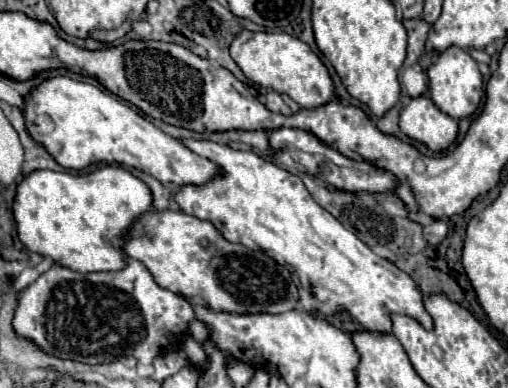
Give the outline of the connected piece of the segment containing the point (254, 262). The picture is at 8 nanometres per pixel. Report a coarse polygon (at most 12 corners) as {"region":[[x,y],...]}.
{"region":[[177,209],[125,253],[213,313],[285,313],[289,267]]}

